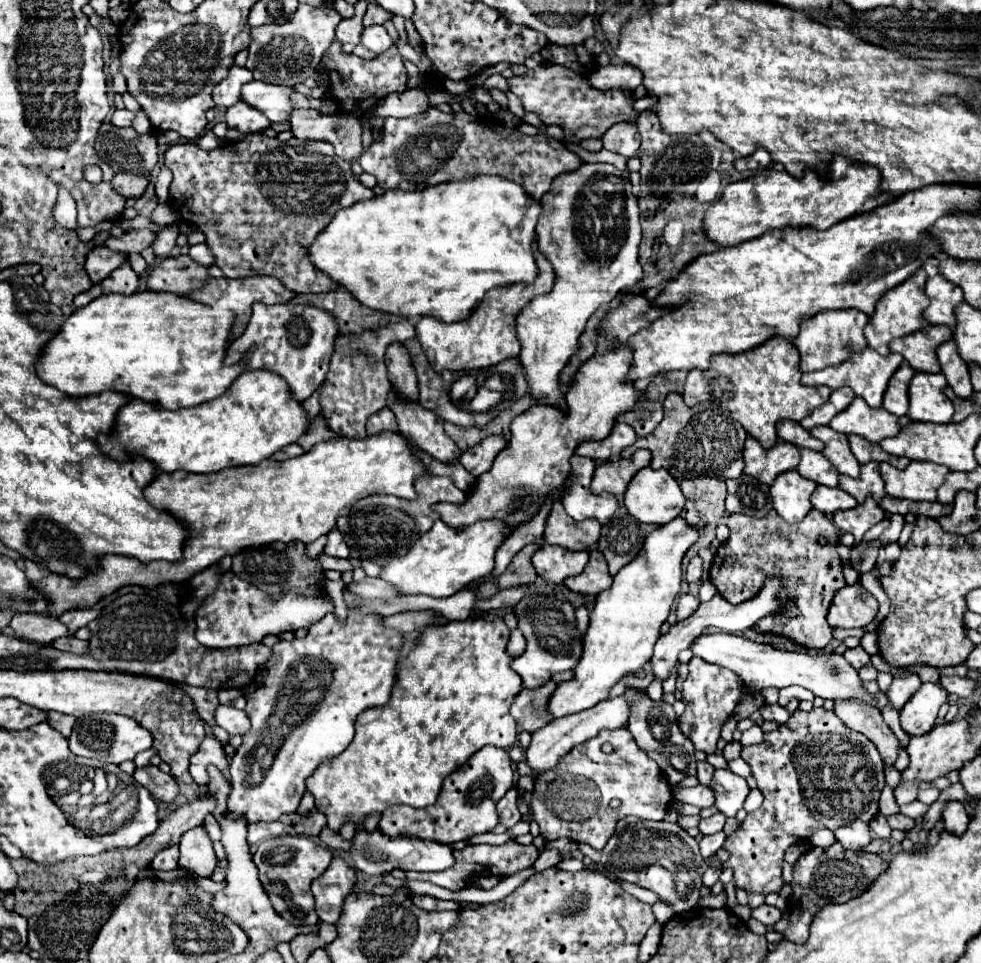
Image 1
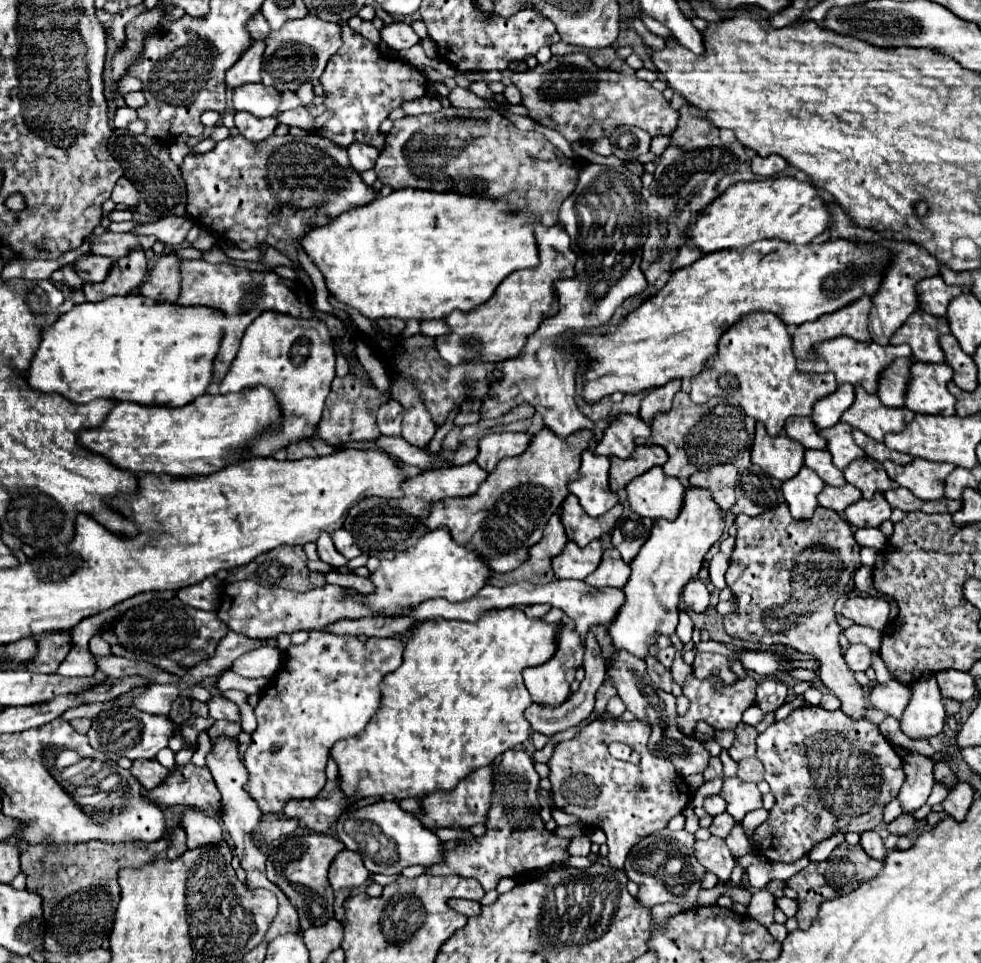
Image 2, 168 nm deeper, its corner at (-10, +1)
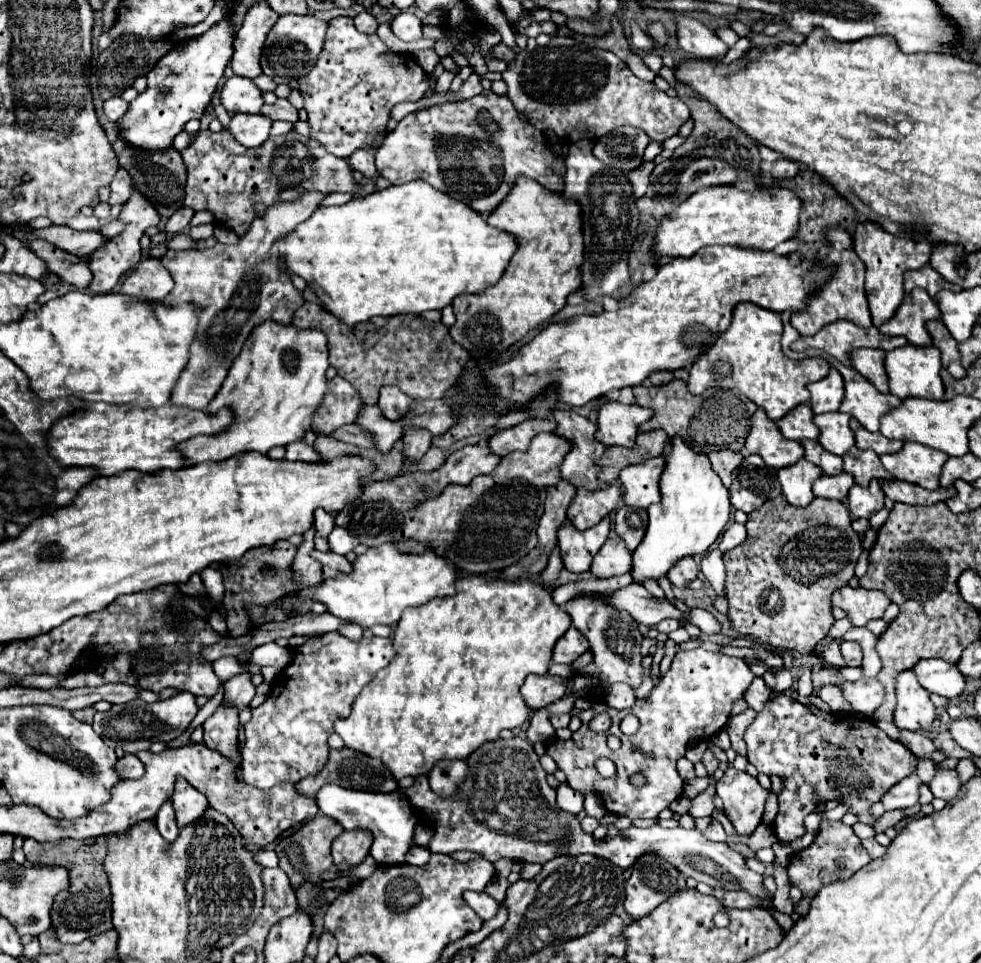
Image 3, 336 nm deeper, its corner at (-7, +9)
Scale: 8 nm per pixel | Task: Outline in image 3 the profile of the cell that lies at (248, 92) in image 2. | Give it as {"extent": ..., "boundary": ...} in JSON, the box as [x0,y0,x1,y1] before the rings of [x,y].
{"extent":[221,76,263,114],"boundary":[[[231,76],[221,90],[221,104],[227,112],[249,112],[259,114],[263,102],[263,92],[245,76]]]}

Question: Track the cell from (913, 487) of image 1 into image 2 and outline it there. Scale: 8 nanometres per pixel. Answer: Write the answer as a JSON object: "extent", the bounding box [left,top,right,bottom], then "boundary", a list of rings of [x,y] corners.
{"extent":[884,458,954,500],"boundary":[[[914,458],[906,466],[884,462],[884,470],[898,486],[908,488],[920,500],[940,500],[944,496],[944,480],[954,466]]]}

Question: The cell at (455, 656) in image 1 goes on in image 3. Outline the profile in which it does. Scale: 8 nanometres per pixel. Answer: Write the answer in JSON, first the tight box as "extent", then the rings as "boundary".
{"extent":[335,576,569,782],"boundary":[[[463,576],[457,580],[455,596],[433,598],[403,612],[393,630],[397,658],[361,690],[349,718],[335,722],[335,732],[347,748],[369,758],[381,758],[397,782],[405,776],[427,774],[441,760],[465,760],[477,746],[497,740],[501,730],[519,728],[529,718],[529,708],[519,688],[527,674],[547,672],[553,646],[569,626],[569,614],[551,600],[543,586],[531,580],[507,582]]]}

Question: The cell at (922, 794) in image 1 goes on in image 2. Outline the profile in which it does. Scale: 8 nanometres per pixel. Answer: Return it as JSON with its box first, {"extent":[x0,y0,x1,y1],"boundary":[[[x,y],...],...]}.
{"extent":[898,752,934,814],"boundary":[[[908,752],[904,756],[904,772],[906,782],[900,788],[898,800],[906,814],[916,812],[922,808],[930,796],[930,790],[934,786],[934,762],[928,756]]]}

